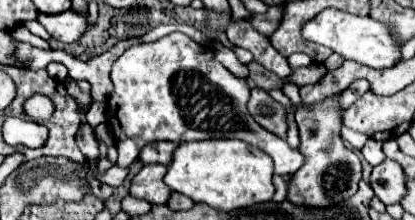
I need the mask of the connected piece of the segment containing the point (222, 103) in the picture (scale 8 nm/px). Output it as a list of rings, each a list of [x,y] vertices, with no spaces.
[[[173,32],[157,42],[137,44],[117,58],[111,70],[113,92],[107,100],[107,124],[119,150],[117,166],[131,166],[145,144],[157,140],[191,142],[209,138],[237,138],[267,152],[275,162],[275,174],[295,174],[305,158],[283,138],[259,128],[247,116],[249,86],[213,58],[213,52],[189,36]]]

